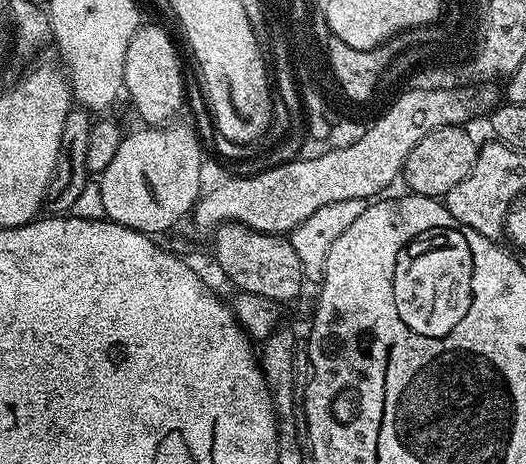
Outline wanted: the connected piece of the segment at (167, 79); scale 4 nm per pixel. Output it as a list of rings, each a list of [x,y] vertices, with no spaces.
[[[154,24],[135,27],[124,58],[122,82],[125,95],[130,95],[143,125],[162,126],[177,117],[174,115],[182,108],[182,64],[178,61],[173,38],[164,29]]]

